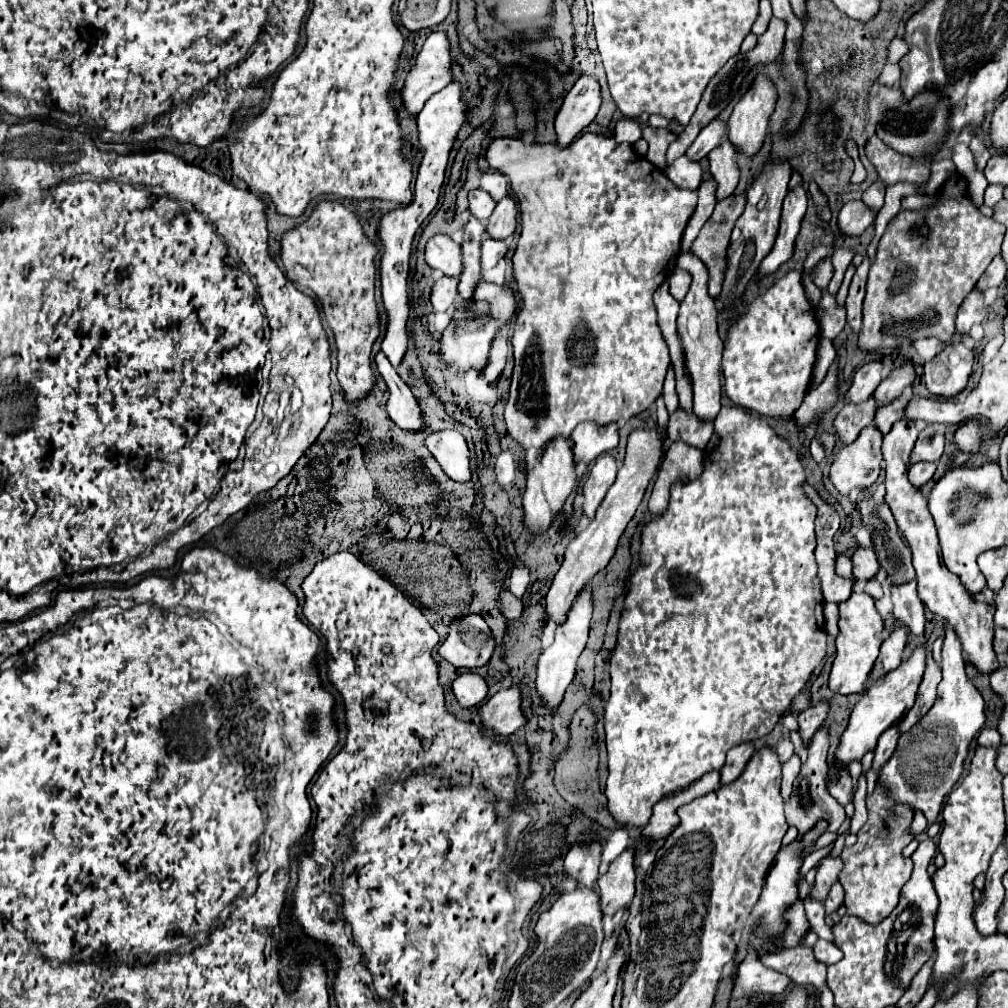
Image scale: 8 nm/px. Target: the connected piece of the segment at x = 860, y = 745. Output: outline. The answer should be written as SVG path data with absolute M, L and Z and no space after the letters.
M920 645L916 647L908 659L904 659L900 663L898 669L890 671L888 675L880 677L878 681L874 681L868 689L868 693L864 693L864 697L856 703L854 711L852 711L852 717L850 717L850 723L842 735L842 741L840 741L840 747L836 751L836 759L840 763L850 763L854 759L862 759L868 751L874 751L876 749L876 743L878 743L878 737L890 729L892 725L900 723L900 719L912 709L914 705L914 699L916 699L916 691L918 691L918 685L924 677L924 669L926 669L926 647Z

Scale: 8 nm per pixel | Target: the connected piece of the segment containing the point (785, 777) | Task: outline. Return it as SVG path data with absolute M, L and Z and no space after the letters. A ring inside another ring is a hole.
M792 755L784 765L782 765L782 797L788 799L792 793L792 781L798 777L800 773L800 757Z

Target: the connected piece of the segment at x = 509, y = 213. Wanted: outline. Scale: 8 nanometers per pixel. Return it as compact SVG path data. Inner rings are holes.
M504 197L498 201L486 231L490 233L492 239L508 239L514 235L518 223L518 203L514 197Z

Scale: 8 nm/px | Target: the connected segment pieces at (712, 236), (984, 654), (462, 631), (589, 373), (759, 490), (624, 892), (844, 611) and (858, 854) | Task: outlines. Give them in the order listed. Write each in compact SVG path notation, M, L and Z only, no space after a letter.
M732 195L716 203L712 217L704 223L698 237L694 239L690 251L706 265L708 269L708 293L716 299L722 291L724 271L728 265L726 251L730 245L730 233L736 225L736 219L742 215L746 205L744 195Z
M898 421L888 435L884 435L884 461L886 461L886 505L890 507L898 529L902 531L904 539L908 541L912 555L914 555L914 567L916 567L916 577L918 577L918 595L924 601L924 605L946 619L958 633L964 653L968 661L984 675L990 675L1000 667L996 653L992 649L992 639L994 639L994 621L992 621L992 611L984 603L978 603L974 597L968 597L968 591L960 585L960 579L950 573L940 557L940 545L938 545L938 535L934 529L932 515L928 511L928 503L920 489L916 489L908 481L908 467L910 467L910 451L916 443L918 431L914 427L914 421Z
M466 615L450 625L450 635L440 643L438 653L454 667L476 669L488 665L496 641L480 615Z
M582 133L576 141L572 141L568 147L558 145L542 145L542 143L530 143L526 145L520 139L496 139L486 153L486 159L492 169L504 173L512 181L512 191L520 203L522 209L522 233L518 239L518 249L512 257L514 261L514 279L518 285L518 315L514 325L514 375L512 375L512 387L510 387L510 399L504 411L508 435L518 441L524 449L536 447L544 449L552 437L558 435L570 435L572 429L582 421L596 421L600 425L620 421L622 419L622 407L624 407L624 419L630 419L642 411L646 411L656 397L662 393L664 377L670 365L670 353L668 345L662 337L662 331L658 327L656 319L656 307L654 307L654 291L670 277L670 267L674 271L676 259L680 255L680 241L684 227L688 219L692 217L696 209L696 191L680 189L676 187L662 169L656 169L646 157L640 157L630 143L616 143L614 137L606 137L600 133Z
M722 407L716 417L716 435L720 443L712 451L704 451L704 469L696 479L680 479L670 489L668 509L652 517L642 529L640 545L640 565L630 579L628 593L624 597L624 611L618 625L618 643L610 657L610 699L604 707L604 727L606 727L606 747L608 747L608 781L606 797L608 811L620 825L644 827L648 817L652 817L652 807L666 795L676 793L688 787L692 781L698 781L704 773L720 771L728 749L758 741L768 735L780 717L790 709L792 699L804 689L812 671L826 655L826 631L824 631L824 597L818 579L818 565L814 559L816 535L814 519L816 505L804 493L804 467L796 451L780 437L774 427L752 413L746 413L742 407Z
M636 849L622 851L608 867L608 871L598 879L600 885L600 903L604 915L614 915L620 907L632 901L634 897L634 881L636 881L636 867L634 867Z
M852 593L848 603L840 605L838 627L840 627L840 635L836 639L836 659L830 673L830 689L842 695L864 693L866 681L870 677L870 671L874 669L882 645L878 633L882 633L884 629L884 621L876 611L874 599L868 593Z
M876 785L874 793L868 797L868 821L858 831L858 841L852 847L844 847L840 859L844 863L838 881L846 891L846 909L848 915L860 917L870 925L884 921L892 909L898 905L900 889L912 875L912 859L902 857L902 849L914 839L910 831L914 809L896 803L882 785Z

